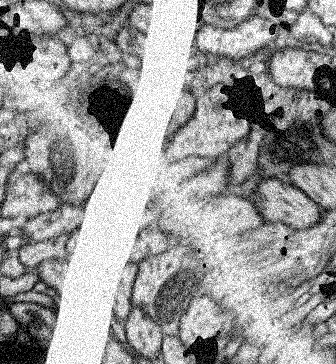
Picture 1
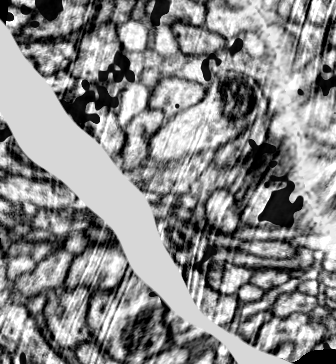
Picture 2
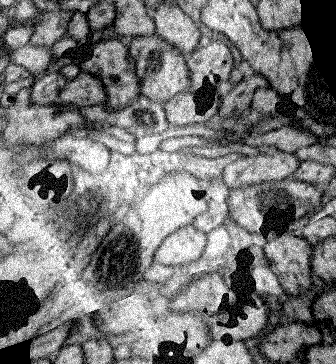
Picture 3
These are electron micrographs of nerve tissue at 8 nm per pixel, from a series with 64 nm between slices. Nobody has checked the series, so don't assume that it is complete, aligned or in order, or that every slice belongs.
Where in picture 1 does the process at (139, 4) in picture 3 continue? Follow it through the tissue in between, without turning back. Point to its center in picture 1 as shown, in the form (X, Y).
(176, 355)

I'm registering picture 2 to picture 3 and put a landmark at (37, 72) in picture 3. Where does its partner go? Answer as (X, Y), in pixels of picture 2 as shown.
(284, 289)

